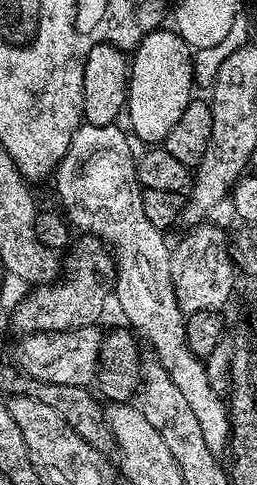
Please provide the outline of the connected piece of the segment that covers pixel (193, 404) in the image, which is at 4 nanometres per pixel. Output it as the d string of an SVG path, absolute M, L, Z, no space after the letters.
M83 122L79 125L70 148L56 164L52 183L58 186L65 218L79 232L95 235L112 249L117 268L113 298L118 298L131 323L129 326L150 342L153 358L166 370L168 377L176 381L176 389L184 393L192 413L196 413L196 421L200 421L208 449L221 456L230 441L230 412L223 396L208 383L205 362L192 353L186 340L186 315L180 309L172 281L171 248L168 243L166 247L163 228L152 225L152 221L144 217L143 188L138 185L136 155L130 152L131 140L127 132L120 128L112 123Z

